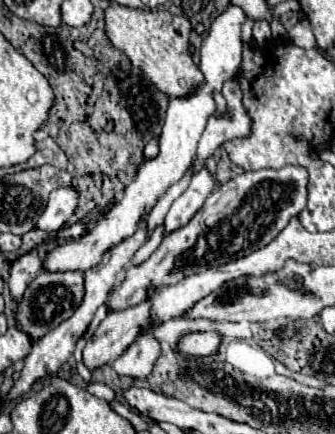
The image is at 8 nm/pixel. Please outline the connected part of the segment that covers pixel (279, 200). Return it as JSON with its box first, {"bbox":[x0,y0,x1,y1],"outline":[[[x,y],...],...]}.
{"bbox":[109,165,307,309],"outline":[[[287,165],[283,169],[259,169],[259,171],[247,171],[237,175],[235,179],[227,181],[221,185],[221,189],[213,191],[203,207],[195,213],[195,217],[181,229],[173,231],[167,235],[159,249],[139,267],[129,267],[125,273],[125,279],[113,289],[109,297],[109,307],[111,309],[127,309],[133,307],[141,301],[145,301],[145,289],[147,287],[167,287],[173,283],[179,283],[183,277],[193,275],[205,267],[217,267],[223,263],[231,263],[243,255],[249,255],[251,251],[257,251],[265,247],[269,241],[273,241],[279,231],[289,223],[293,215],[299,215],[307,203],[307,171],[303,167]]]}

